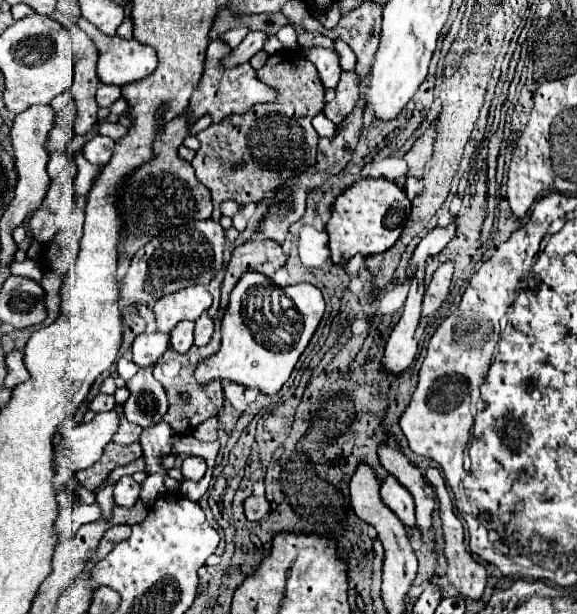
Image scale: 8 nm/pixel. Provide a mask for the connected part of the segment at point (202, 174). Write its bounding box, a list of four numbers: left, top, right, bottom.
[192,49,324,221]

